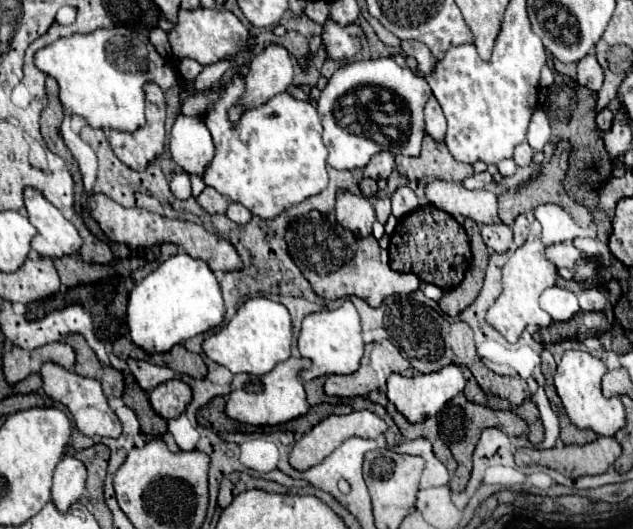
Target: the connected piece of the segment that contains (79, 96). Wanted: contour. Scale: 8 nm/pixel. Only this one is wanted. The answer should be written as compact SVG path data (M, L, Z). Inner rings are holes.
M114 27L96 29L88 35L70 35L54 41L34 55L36 67L54 77L60 85L64 109L80 115L90 127L134 133L146 125L146 83L156 83L162 91L182 89L184 79L176 67L164 59L144 31Z

